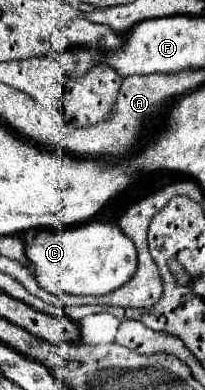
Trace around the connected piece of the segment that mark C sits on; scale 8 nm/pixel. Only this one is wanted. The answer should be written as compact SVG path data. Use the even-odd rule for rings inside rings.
M86 222L62 230L38 230L30 246L26 246L26 258L40 288L58 296L102 296L114 292L134 276L138 264L132 240L116 224L104 222Z

